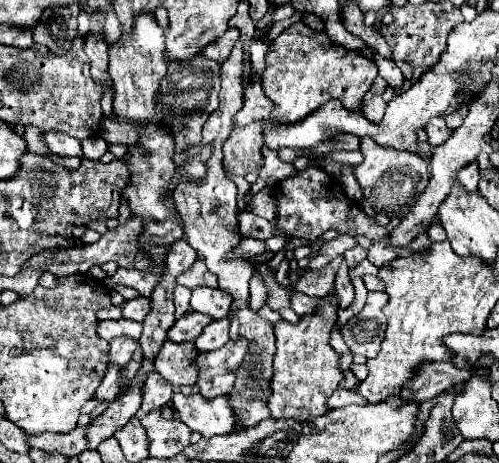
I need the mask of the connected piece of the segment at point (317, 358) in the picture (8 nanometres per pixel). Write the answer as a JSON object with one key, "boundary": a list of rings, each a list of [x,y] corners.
{"boundary":[[[318,312],[312,318],[302,318],[300,324],[290,324],[286,320],[280,320],[274,326],[274,334],[276,334],[274,376],[270,380],[270,396],[264,402],[266,408],[270,410],[270,418],[294,418],[294,420],[302,422],[302,420],[314,420],[316,416],[324,416],[324,412],[330,410],[326,406],[326,402],[338,388],[340,380],[344,378],[344,374],[340,370],[340,362],[338,362],[340,356],[328,344],[334,322],[336,322],[336,318],[320,318],[320,312]]]}

